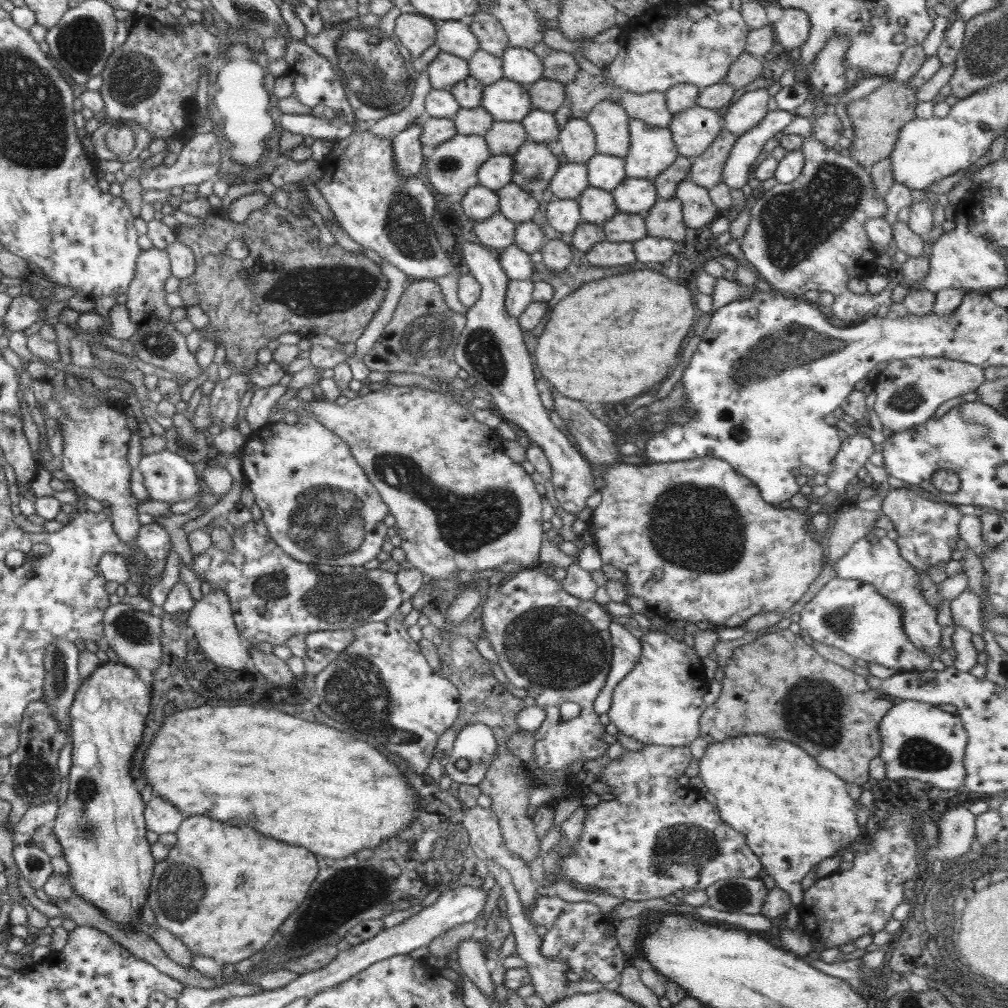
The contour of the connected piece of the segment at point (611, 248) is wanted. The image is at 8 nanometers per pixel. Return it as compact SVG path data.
M608 240L596 243L586 253L588 263L594 266L622 266L637 261L631 242L610 242Z

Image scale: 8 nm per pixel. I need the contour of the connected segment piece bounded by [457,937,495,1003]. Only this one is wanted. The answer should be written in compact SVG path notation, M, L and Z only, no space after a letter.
M472 937L467 938L466 940L462 939L460 944L458 945L458 966L457 970L461 973L466 975L474 984L475 987L478 988L479 991L482 991L482 994L487 998L487 1001L490 1003L488 999L490 995L494 994L495 986L492 983L492 979L490 979L490 971L486 967L486 957L483 955L483 948L479 944L478 940L472 939Z

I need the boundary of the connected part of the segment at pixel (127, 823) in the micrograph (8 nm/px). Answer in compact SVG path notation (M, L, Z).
M120 660L101 664L81 682L68 711L72 744L68 798L50 824L63 848L62 856L70 868L67 876L75 894L106 912L114 922L132 927L136 927L141 920L141 911L147 904L149 886L157 863L151 853L151 844L147 841L145 804L140 795L142 786L130 775L132 755L143 740L144 720L150 713L150 700L151 692L140 680L139 674L132 668L126 668Z

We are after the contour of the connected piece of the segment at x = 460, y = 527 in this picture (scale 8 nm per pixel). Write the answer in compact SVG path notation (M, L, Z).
M384 384L374 387L374 389L368 394L364 394L364 396L351 396L345 406L339 406L335 402L330 403L325 401L325 399L319 400L314 397L310 401L290 399L283 408L271 415L269 418L270 422L282 422L286 410L294 412L297 416L310 415L349 445L350 452L357 460L358 466L364 470L368 480L374 485L382 501L388 505L389 513L394 516L397 535L401 538L400 547L404 550L407 561L412 563L413 568L420 569L424 575L435 578L436 581L463 580L475 572L494 569L494 567L498 568L501 564L506 564L506 562L520 564L522 568L528 568L538 563L540 544L546 538L542 526L541 495L536 491L535 483L530 478L530 474L524 471L522 465L512 461L503 452L501 436L493 428L476 420L473 415L473 408L469 405L457 403L444 392L420 388L418 386Z

